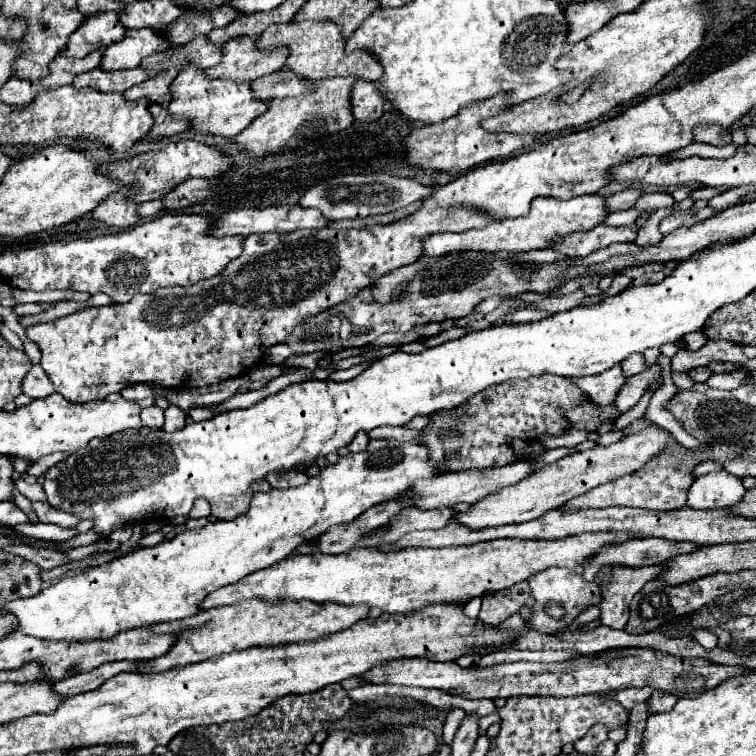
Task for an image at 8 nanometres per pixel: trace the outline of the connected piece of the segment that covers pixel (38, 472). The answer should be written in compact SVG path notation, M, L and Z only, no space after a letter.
M54 453L51 455L44 456L39 460L35 461L27 470L27 474L30 476L34 476L36 478L40 476L44 476L47 470L59 463L61 459L61 453L59 458L59 453Z

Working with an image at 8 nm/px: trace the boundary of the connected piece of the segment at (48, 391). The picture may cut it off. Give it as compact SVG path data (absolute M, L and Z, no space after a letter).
M35 364L35 366L29 370L29 374L25 376L23 394L31 396L31 398L45 398L45 396L55 394L53 384L49 382L47 374L43 372L43 368L41 368L39 364Z

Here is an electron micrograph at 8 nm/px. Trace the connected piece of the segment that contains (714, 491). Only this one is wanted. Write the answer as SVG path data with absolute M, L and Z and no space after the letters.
M719 470L699 476L691 488L687 506L689 508L727 508L737 504L745 494L745 486L741 478Z

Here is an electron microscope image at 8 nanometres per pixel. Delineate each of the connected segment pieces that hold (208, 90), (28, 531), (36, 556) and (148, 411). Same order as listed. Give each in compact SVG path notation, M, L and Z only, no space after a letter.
M183 66L179 76L171 84L173 100L169 104L169 112L183 118L187 116L191 126L199 132L209 132L215 136L237 136L241 130L245 130L253 118L265 112L267 102L257 102L253 98L251 82L233 82L233 80L221 80L221 78L209 78L205 70L199 66Z
M27 522L27 524L19 524L17 526L19 532L23 532L29 538L37 538L37 540L53 540L53 542L61 542L67 538L73 538L77 532L73 528L59 528L53 524L43 524L43 522Z
M9 544L9 546L3 546L5 552L11 552L11 554L17 554L17 556L25 556L35 560L35 564L41 568L41 570L51 570L55 566L61 566L61 564L67 564L67 558L65 554L61 552L53 552L53 550L37 550L37 548L31 548L27 544Z
M149 406L149 408L143 408L141 410L141 420L143 420L143 426L149 426L149 428L161 428L163 426L163 410L159 406Z

